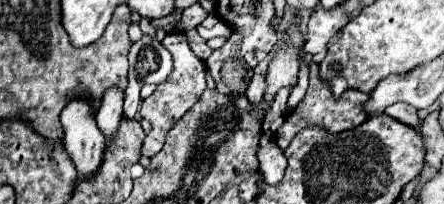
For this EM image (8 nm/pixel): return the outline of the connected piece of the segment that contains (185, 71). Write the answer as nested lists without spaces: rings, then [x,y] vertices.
[[[166,37],[162,43],[174,57],[174,71],[172,71],[172,77],[168,81],[158,85],[156,91],[142,101],[142,107],[140,107],[142,119],[150,121],[150,125],[152,125],[152,131],[146,133],[146,139],[142,145],[142,155],[146,155],[146,157],[152,157],[162,149],[166,133],[200,99],[200,95],[206,89],[206,65],[202,63],[202,59],[198,59],[192,53],[186,37]]]

